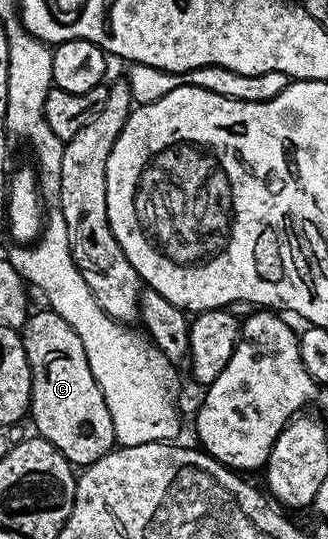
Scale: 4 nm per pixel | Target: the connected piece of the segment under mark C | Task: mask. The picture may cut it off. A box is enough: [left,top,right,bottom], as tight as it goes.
[19,309,115,469]

